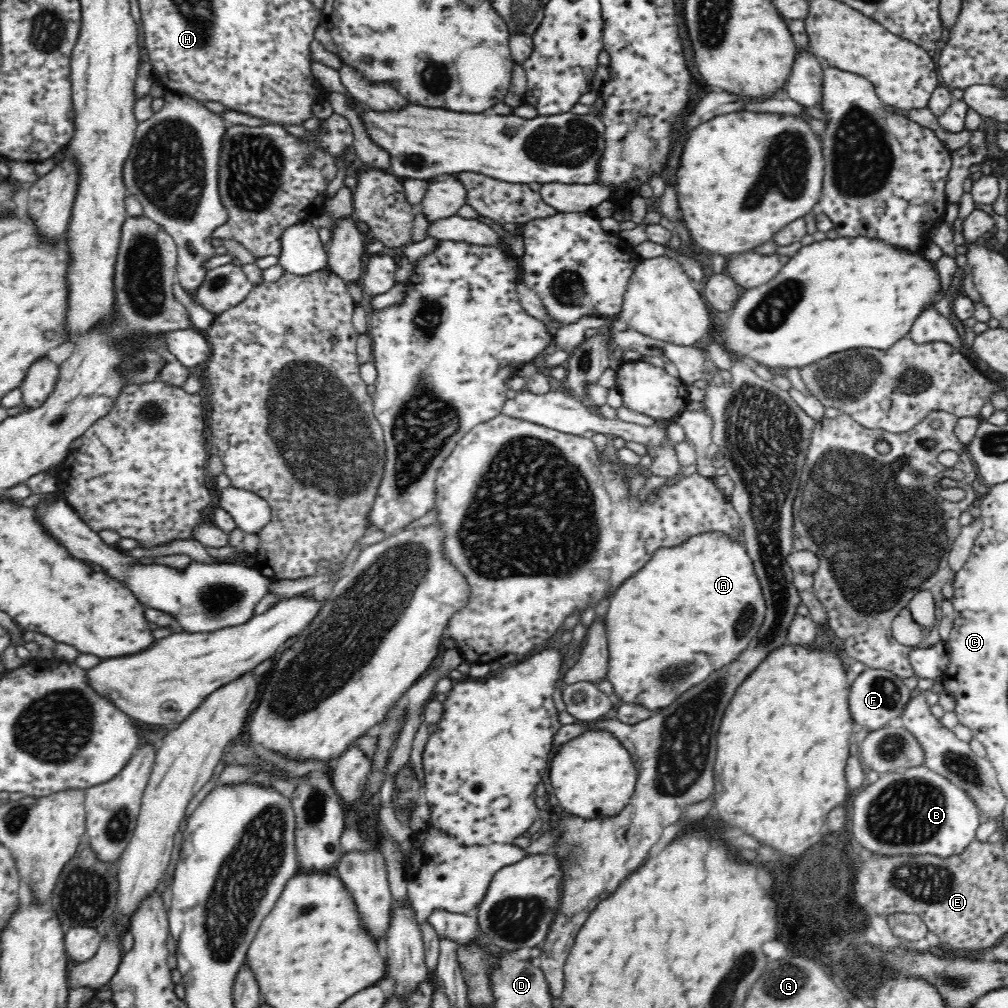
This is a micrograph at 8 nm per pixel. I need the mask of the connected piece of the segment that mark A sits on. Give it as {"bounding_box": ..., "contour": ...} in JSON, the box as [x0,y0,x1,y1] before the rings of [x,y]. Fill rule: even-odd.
{"bounding_box":[605,532,766,714],"contour":[[[708,532],[708,534],[693,536],[680,546],[659,548],[638,572],[624,580],[612,592],[609,609],[605,617],[608,648],[610,648],[610,660],[608,660],[606,679],[611,682],[613,694],[616,694],[618,703],[641,705],[651,711],[652,714],[667,709],[676,699],[679,699],[678,696],[683,695],[686,690],[690,690],[696,684],[700,684],[712,670],[718,670],[718,668],[730,664],[730,662],[738,660],[738,656],[748,648],[750,640],[756,636],[760,626],[763,626],[766,609],[763,590],[744,543],[732,541],[728,535]]]}

